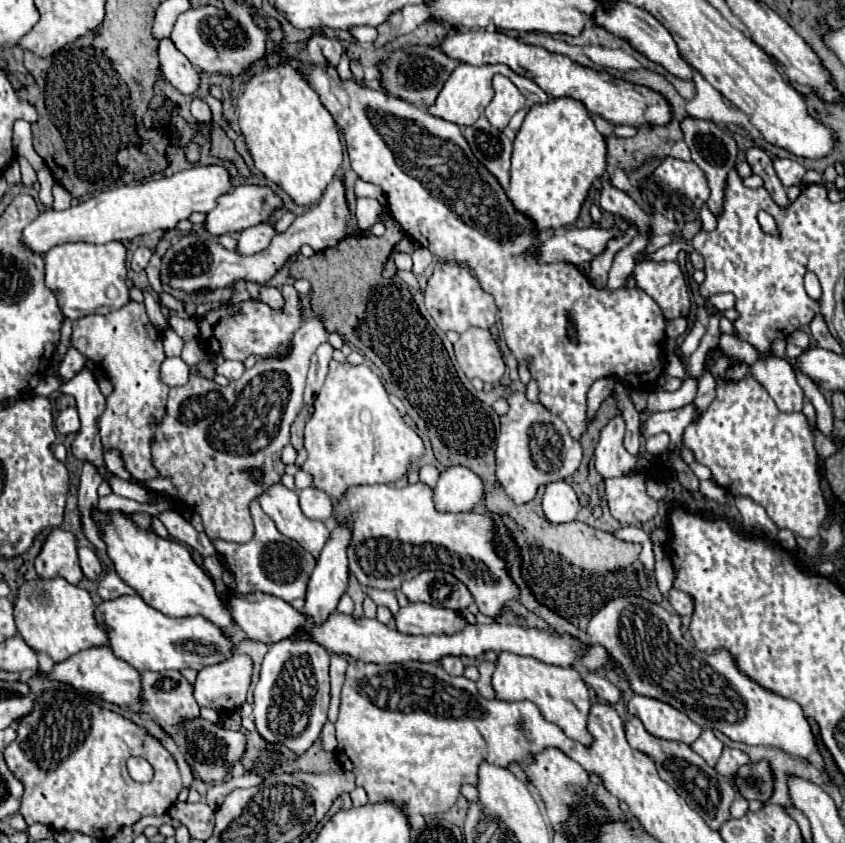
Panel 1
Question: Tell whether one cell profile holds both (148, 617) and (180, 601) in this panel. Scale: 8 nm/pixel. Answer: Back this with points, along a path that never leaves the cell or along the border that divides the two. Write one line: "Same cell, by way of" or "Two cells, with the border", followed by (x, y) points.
Two cells, with the border (137, 593), (144, 599), (144, 602), (147, 602), (152, 608), (160, 610), (162, 614), (167, 614), (174, 618), (200, 615), (207, 618), (213, 624)

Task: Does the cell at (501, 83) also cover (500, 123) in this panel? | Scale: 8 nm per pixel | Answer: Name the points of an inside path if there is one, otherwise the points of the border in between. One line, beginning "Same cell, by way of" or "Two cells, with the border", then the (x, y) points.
Same cell, by way of (507, 90), (497, 114)

